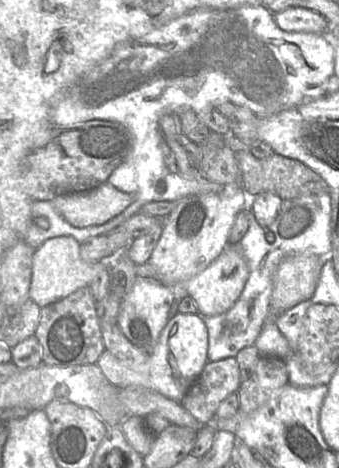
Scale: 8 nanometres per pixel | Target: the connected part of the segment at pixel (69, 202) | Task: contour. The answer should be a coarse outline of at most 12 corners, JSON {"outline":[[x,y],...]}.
{"outline":[[107,181],[56,196],[55,210],[71,225],[101,225],[129,205]]}

